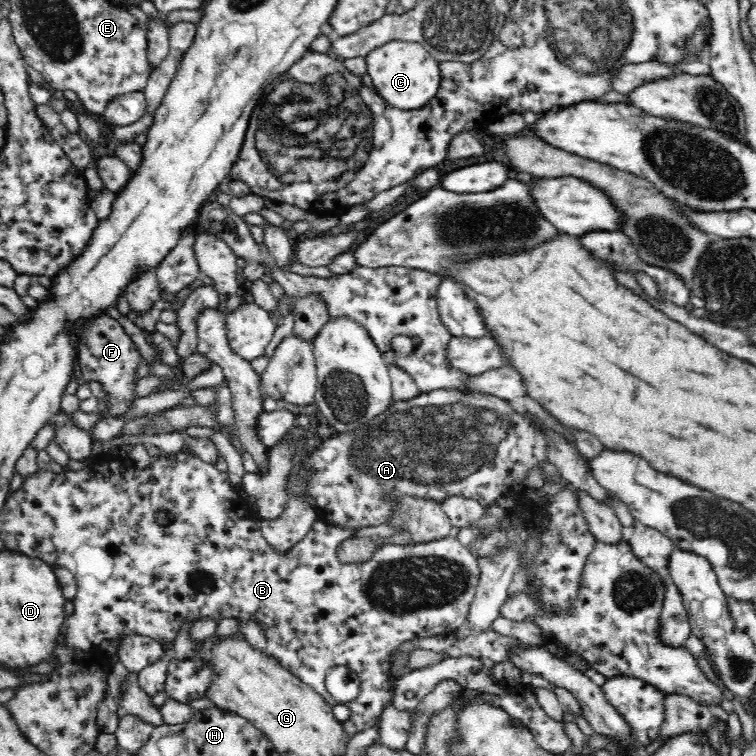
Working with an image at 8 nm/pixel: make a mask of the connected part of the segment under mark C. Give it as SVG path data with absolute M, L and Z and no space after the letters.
M391 40L368 53L368 74L374 80L376 92L388 105L402 110L416 110L426 106L438 94L442 73L440 63L417 42Z

